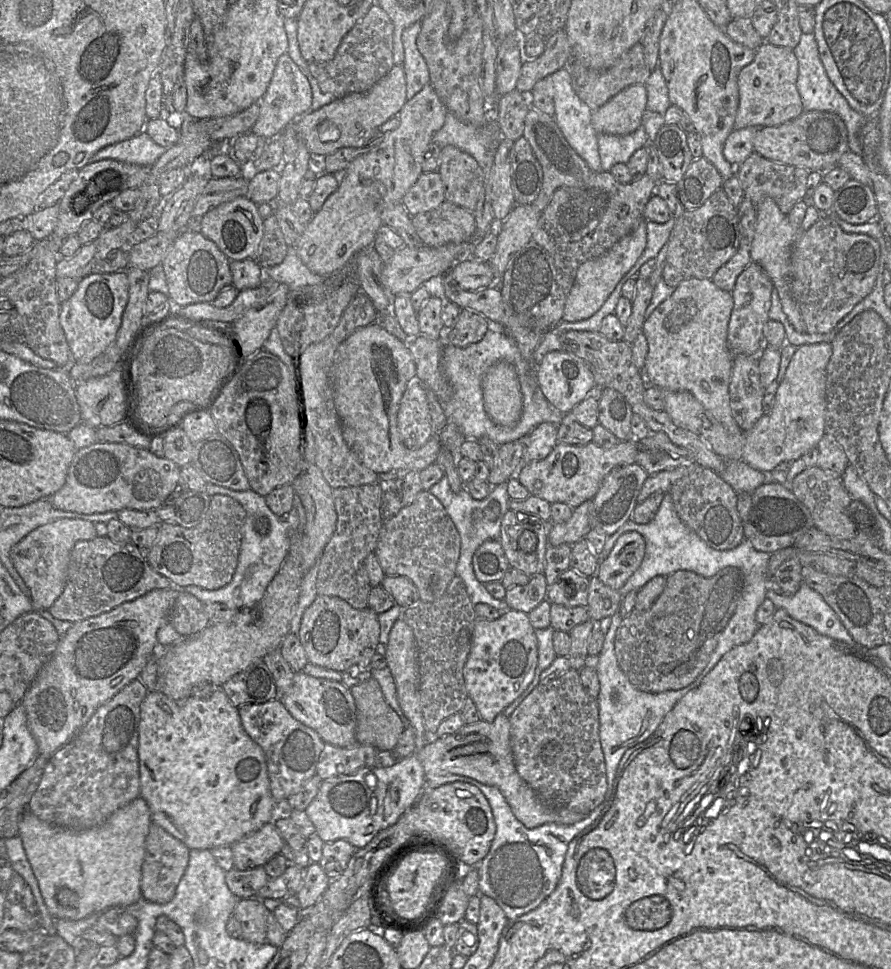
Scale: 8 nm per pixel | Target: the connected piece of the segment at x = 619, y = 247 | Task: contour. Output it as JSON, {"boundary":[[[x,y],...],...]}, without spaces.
{"boundary":[[[642,221],[636,230],[617,242],[604,255],[582,263],[576,273],[574,284],[567,297],[562,320],[577,322],[588,319],[605,303],[622,277],[635,265],[647,243],[646,222]]]}

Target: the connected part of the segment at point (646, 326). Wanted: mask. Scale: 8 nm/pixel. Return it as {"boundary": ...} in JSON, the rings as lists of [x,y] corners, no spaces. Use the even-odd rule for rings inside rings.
{"boundary":[[[689,278],[681,281],[676,286],[674,292],[666,300],[659,304],[643,323],[642,332],[644,333],[648,342],[648,353],[643,367],[643,374],[649,385],[659,387],[664,391],[686,391],[691,393],[703,405],[703,407],[722,424],[722,426],[726,429],[728,433],[730,433],[731,435],[741,435],[743,431],[737,425],[735,419],[732,416],[729,398],[729,385],[732,375],[734,356],[731,354],[727,345],[727,333],[733,305],[734,301],[732,294],[717,287],[713,283],[712,279]]]}

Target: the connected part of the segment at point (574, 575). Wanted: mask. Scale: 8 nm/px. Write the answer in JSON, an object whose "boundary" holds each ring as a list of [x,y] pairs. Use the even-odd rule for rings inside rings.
{"boundary":[[[569,568],[562,572],[553,584],[547,586],[546,599],[551,604],[559,604],[565,607],[586,606],[588,602],[590,578]]]}

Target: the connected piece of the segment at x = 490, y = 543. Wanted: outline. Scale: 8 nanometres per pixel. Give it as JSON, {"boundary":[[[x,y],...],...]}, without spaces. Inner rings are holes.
{"boundary":[[[487,540],[475,551],[472,559],[476,578],[483,584],[501,582],[510,564],[499,540]]]}

